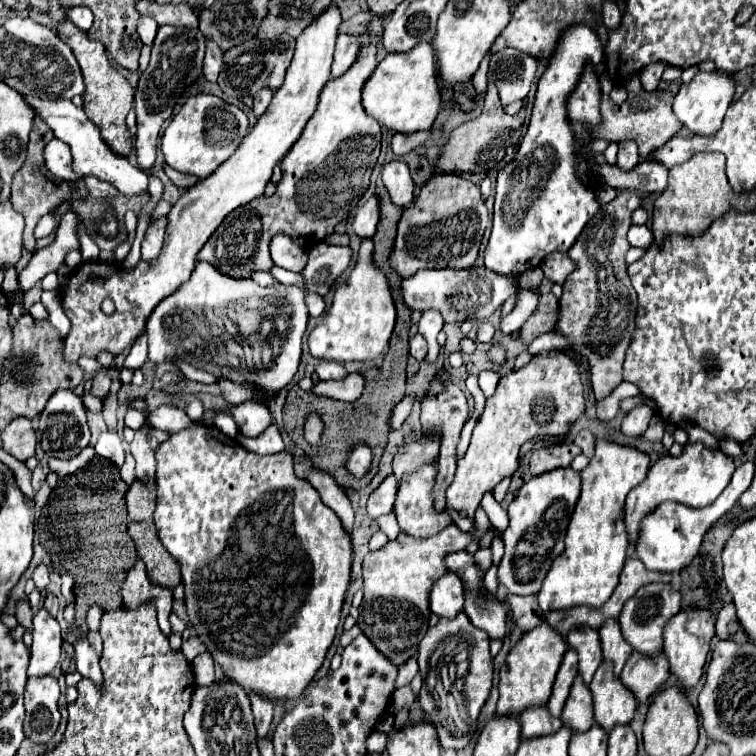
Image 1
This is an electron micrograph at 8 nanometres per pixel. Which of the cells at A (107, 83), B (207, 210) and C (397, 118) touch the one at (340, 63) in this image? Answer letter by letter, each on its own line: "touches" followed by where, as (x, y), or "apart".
A: apart
B: touches (332, 55)
C: apart

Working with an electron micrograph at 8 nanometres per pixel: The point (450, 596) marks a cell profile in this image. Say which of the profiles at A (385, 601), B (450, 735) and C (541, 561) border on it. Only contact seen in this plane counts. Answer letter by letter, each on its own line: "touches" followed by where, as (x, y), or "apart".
A: touches (430, 589)
B: touches (451, 617)
C: apart

